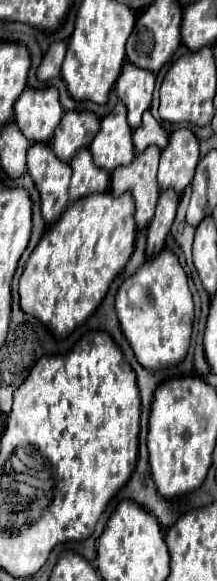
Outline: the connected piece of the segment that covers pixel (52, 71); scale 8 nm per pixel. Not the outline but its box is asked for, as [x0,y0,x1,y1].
[37,42,67,82]

